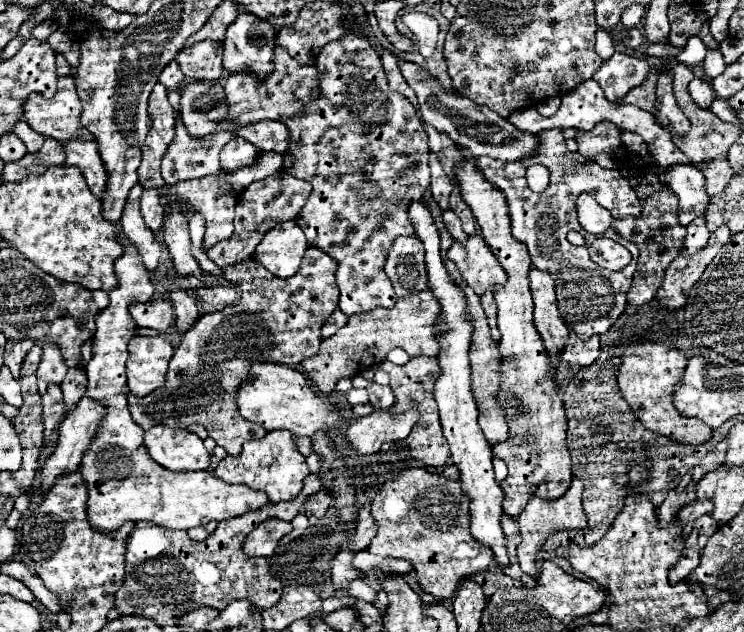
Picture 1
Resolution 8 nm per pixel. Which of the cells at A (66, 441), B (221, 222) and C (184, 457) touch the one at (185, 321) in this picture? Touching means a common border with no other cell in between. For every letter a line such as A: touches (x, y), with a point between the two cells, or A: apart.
A: apart
B: apart
C: apart

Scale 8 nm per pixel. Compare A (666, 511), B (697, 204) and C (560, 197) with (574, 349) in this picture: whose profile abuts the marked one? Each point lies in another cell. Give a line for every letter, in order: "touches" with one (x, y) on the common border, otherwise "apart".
A: apart
B: apart
C: touches (586, 338)

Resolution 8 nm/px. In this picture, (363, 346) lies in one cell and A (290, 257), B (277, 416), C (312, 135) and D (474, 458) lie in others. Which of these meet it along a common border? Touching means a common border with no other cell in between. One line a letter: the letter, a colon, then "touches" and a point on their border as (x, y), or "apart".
A: apart
B: touches (314, 384)
C: touches (375, 308)
D: touches (435, 320)

